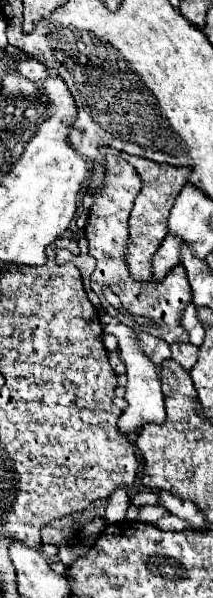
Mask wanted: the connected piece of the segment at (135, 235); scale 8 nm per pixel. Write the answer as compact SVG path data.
M122 155L128 163L136 167L136 171L142 177L142 191L136 197L134 209L130 213L130 247L128 247L128 265L134 279L146 281L152 277L152 257L158 251L158 245L162 245L162 239L166 237L166 217L170 215L170 209L174 205L176 195L182 191L182 187L188 183L190 169L186 167L174 167L174 165L162 165L150 159L134 157L134 155Z

